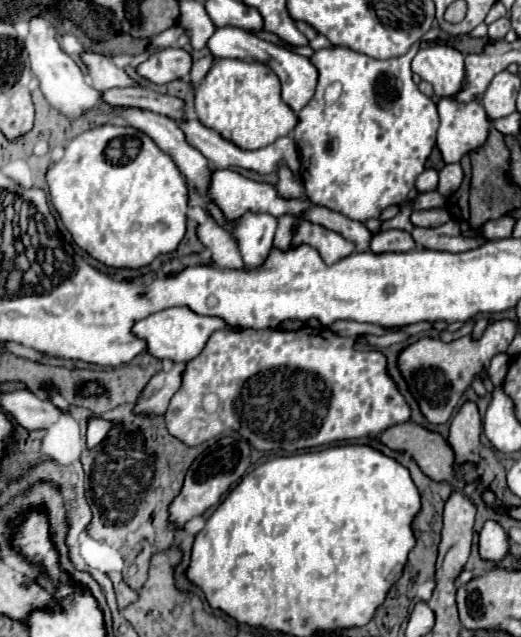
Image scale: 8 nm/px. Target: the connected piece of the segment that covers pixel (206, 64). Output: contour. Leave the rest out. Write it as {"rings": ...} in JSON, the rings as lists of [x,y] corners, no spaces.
{"rings":[[[206,54],[206,56],[202,56],[200,60],[194,62],[192,72],[190,72],[190,80],[192,80],[194,86],[198,86],[198,82],[208,74],[210,66],[212,66],[212,54]]]}

